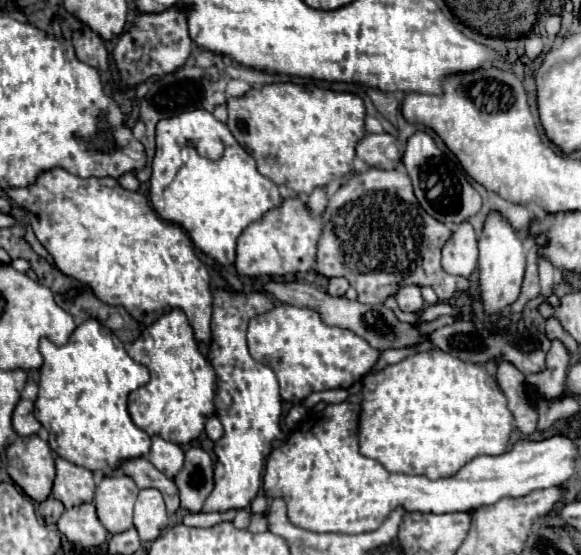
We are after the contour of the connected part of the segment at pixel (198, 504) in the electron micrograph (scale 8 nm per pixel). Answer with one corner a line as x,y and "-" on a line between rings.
202,448
186,452
184,468
174,476
180,490
180,506
190,512
200,512
204,500
212,492
212,460

